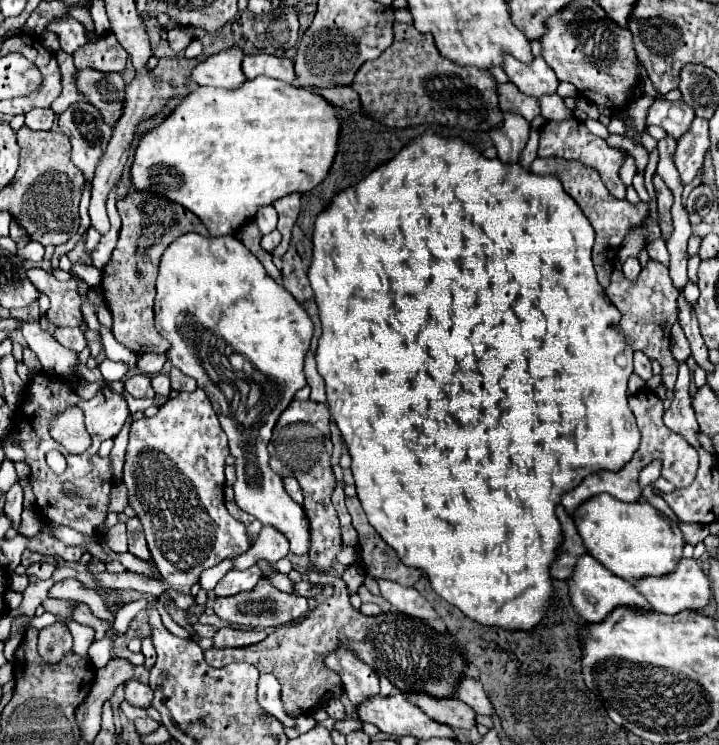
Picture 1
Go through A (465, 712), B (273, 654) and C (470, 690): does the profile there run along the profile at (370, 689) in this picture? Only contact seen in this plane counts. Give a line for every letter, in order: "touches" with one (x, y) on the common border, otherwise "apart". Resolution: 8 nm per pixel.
A: apart
B: touches (354, 654)
C: apart

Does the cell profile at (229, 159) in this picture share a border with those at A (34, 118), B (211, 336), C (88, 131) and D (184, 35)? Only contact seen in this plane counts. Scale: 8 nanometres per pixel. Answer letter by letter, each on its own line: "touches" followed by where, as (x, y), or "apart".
A: apart
B: touches (221, 235)
C: apart
D: apart

